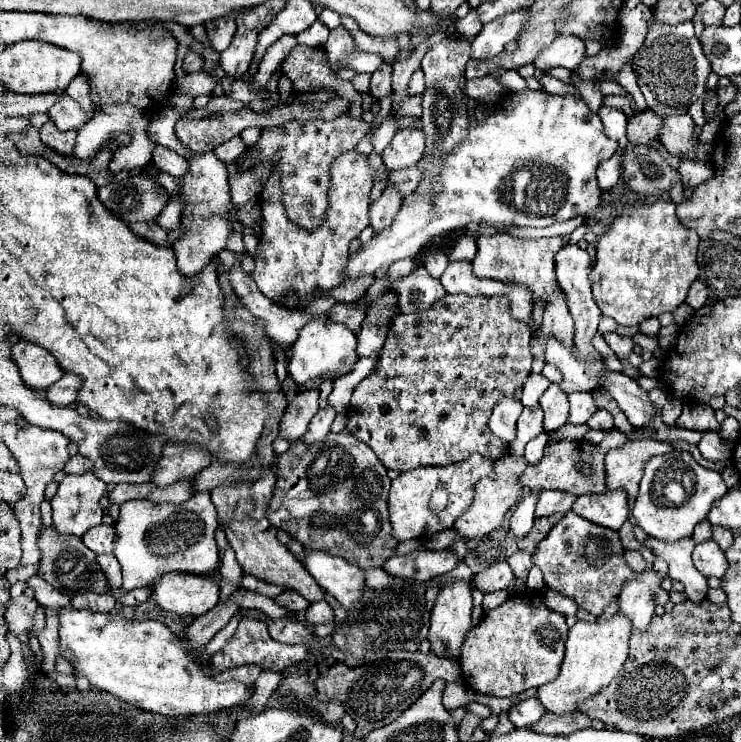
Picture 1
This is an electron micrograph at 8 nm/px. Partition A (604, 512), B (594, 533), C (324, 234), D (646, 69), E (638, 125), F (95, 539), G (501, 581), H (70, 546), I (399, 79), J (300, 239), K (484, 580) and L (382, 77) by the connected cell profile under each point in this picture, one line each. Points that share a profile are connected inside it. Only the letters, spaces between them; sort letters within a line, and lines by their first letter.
A
B
C J
D
E
F
G K
H
I
L

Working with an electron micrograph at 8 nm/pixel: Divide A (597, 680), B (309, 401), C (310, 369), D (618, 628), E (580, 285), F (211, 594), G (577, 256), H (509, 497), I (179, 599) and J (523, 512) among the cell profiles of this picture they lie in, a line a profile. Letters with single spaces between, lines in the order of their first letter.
A D
B
C
E G
F I
H
J

